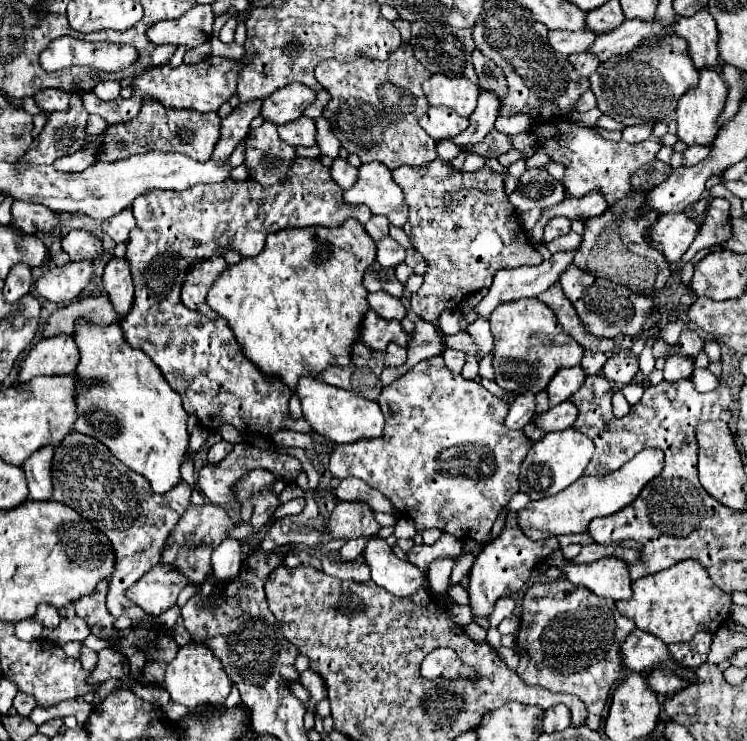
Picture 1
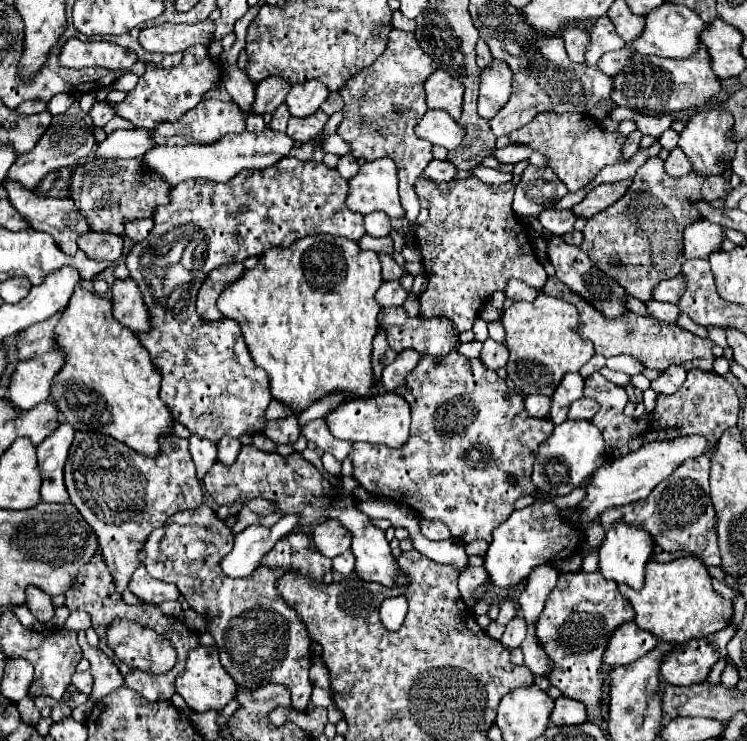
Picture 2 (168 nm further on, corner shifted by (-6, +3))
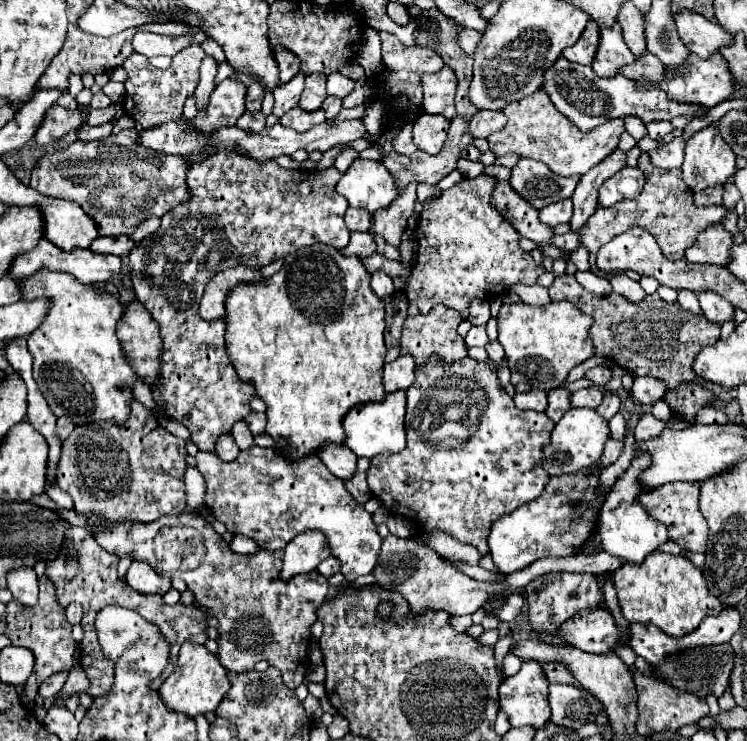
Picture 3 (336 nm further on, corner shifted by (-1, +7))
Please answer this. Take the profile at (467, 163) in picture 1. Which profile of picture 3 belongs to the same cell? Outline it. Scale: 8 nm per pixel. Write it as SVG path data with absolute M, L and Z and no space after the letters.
M410 183L402 189L400 197L386 207L386 211L376 211L374 215L374 231L378 235L386 235L386 241L394 247L400 247L400 237L404 233L408 217L414 213L416 203L416 187L418 183Z

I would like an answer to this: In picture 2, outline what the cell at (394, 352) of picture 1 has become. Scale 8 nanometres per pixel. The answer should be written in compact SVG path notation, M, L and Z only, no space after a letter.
M405 349L403 353L397 355L397 359L393 363L389 363L385 369L383 369L383 375L381 375L381 385L387 393L395 393L397 387L403 387L407 375L415 369L415 365L419 363L419 353L411 351L411 349Z

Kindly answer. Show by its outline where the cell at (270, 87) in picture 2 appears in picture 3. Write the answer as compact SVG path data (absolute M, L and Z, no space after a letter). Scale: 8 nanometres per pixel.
M274 49L274 59L276 59L278 69L280 69L278 85L284 85L284 83L288 83L290 79L294 79L298 75L300 67L298 67L298 57L296 55L290 55L290 51Z

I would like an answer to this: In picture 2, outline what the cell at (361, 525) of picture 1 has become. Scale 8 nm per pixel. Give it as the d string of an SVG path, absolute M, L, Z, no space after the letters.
M323 521L323 523L315 525L315 529L311 533L311 541L313 541L313 547L321 555L333 559L339 553L345 553L349 549L351 535L339 521Z

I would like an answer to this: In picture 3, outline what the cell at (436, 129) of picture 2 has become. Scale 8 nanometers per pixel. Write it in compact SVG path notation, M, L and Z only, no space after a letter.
M422 113L416 121L414 121L414 145L430 155L436 155L446 141L448 135L448 125L450 121L442 115L428 115Z

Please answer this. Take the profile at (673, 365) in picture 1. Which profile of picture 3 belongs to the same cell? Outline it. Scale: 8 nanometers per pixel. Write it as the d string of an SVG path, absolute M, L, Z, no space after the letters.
M636 377L634 387L632 387L632 395L636 401L640 401L642 405L652 405L658 399L664 397L664 393L668 391L668 383L664 379L656 379L656 377Z

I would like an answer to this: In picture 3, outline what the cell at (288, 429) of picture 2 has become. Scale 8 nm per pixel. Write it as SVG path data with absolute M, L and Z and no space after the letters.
M250 413L250 417L246 417L246 423L254 435L262 435L266 429L266 415L264 413Z

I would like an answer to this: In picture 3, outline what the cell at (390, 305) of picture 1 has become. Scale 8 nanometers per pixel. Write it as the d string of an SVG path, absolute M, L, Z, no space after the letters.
M382 271L372 273L370 285L372 285L372 289L374 289L374 293L376 293L378 297L388 297L388 295L392 295L392 293L396 291L396 289L394 289L394 283L392 283L392 277L388 277L388 275L382 273Z

